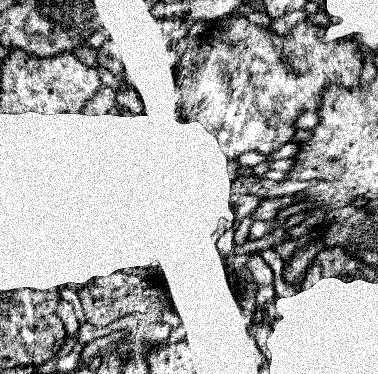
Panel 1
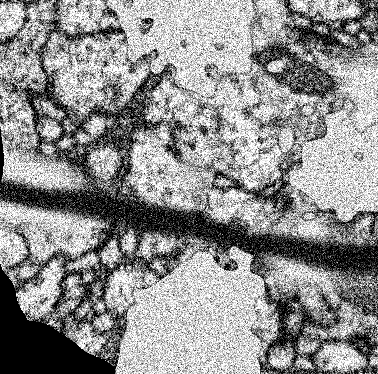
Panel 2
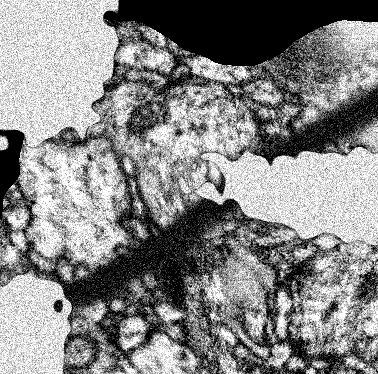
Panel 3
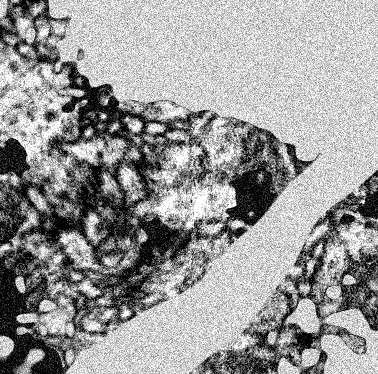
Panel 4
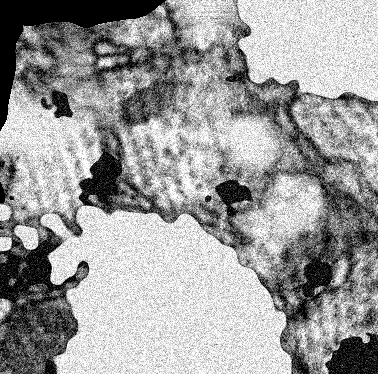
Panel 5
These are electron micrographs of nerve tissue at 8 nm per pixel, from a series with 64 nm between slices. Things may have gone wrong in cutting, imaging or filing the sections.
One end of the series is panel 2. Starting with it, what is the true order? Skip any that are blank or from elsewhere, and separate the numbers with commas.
2, 5, 3, 1, 4

